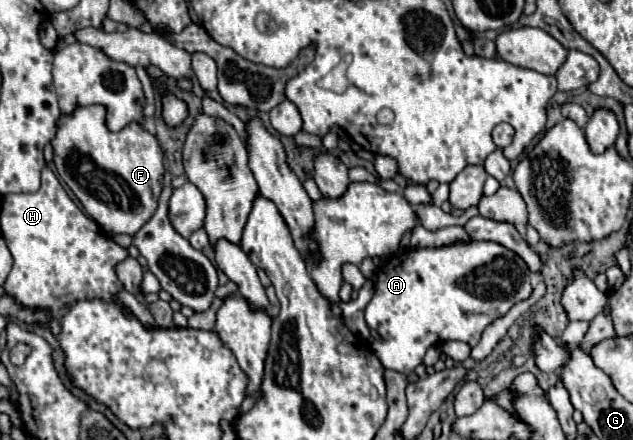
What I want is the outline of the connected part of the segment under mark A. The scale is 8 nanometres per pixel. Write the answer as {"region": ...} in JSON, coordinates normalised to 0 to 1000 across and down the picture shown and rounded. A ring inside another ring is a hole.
{"region":[[[739,548],[739,552],[714,552],[714,557],[701,557],[701,561],[673,561],[673,566],[648,566],[648,570],[632,570],[626,584],[619,580],[594,620],[594,634],[591,634],[591,675],[588,684],[578,693],[578,734],[585,748],[591,748],[597,761],[600,761],[600,775],[594,780],[594,807],[597,816],[603,820],[603,830],[610,839],[622,839],[622,843],[632,843],[638,852],[648,852],[654,848],[654,839],[660,830],[667,830],[667,816],[670,816],[670,802],[679,784],[698,784],[705,775],[733,775],[739,780],[742,789],[755,784],[758,780],[758,766],[761,766],[761,752],[784,725],[790,725],[793,716],[799,716],[815,689],[834,680],[840,670],[840,648],[837,648],[837,611],[831,607],[831,598],[825,593],[825,584],[818,584],[812,570],[787,557],[787,552],[777,552],[777,548]]]}

